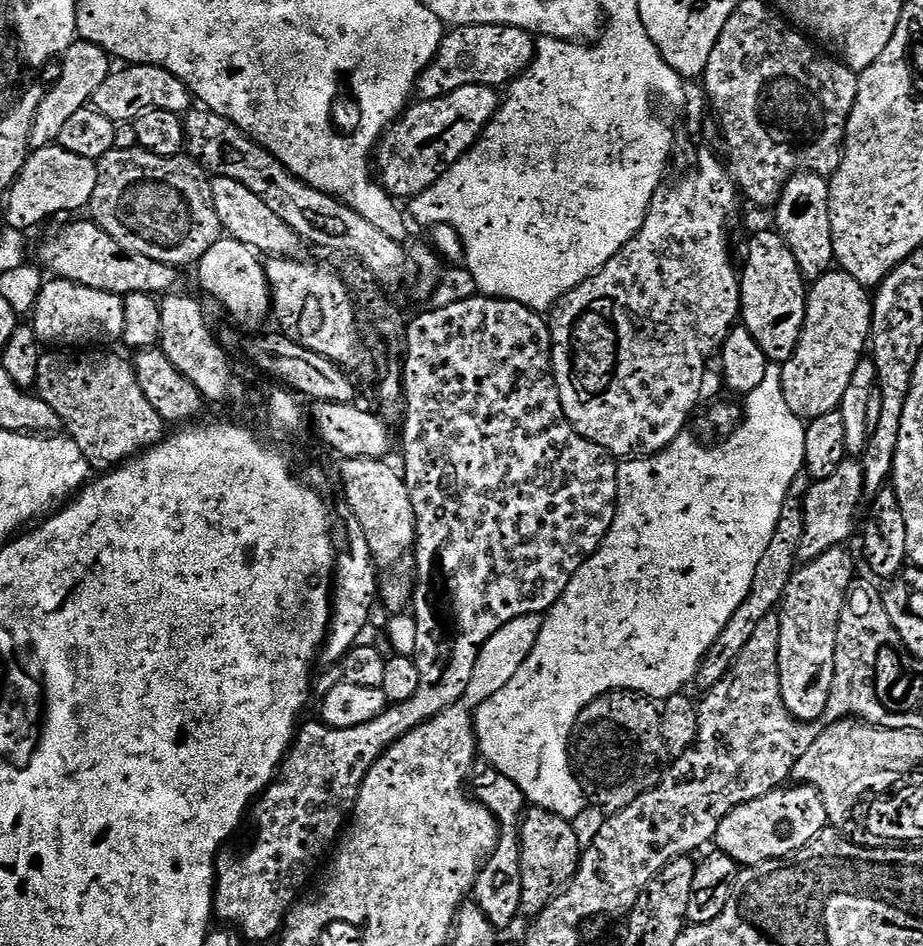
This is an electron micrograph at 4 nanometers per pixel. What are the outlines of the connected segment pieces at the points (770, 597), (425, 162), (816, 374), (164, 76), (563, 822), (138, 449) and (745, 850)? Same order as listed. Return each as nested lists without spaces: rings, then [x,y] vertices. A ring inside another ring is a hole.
[[[792,502],[785,503],[784,509],[780,512],[780,520],[776,524],[774,534],[770,538],[762,558],[758,558],[758,566],[754,570],[746,598],[738,606],[735,614],[732,615],[732,620],[726,622],[726,626],[718,634],[716,641],[708,646],[706,655],[698,665],[698,680],[704,683],[705,689],[713,688],[727,674],[732,666],[732,661],[742,650],[742,646],[746,646],[753,627],[761,624],[767,616],[773,615],[774,609],[781,601],[781,592],[790,582],[794,569],[792,559],[797,559],[800,539],[803,536],[804,515],[801,509],[797,505],[795,508]]]
[[[467,84],[442,98],[420,100],[405,108],[402,115],[393,120],[387,132],[380,137],[380,143],[374,153],[374,168],[384,191],[393,198],[401,198],[400,196],[415,198],[426,191],[442,173],[448,170],[448,167],[457,164],[476,145],[477,140],[484,135],[488,123],[496,117],[501,103],[502,96],[497,89],[485,84]]]
[[[839,270],[825,272],[811,283],[805,299],[803,329],[800,341],[789,360],[780,368],[780,385],[786,398],[786,406],[799,413],[803,408],[816,408],[828,414],[841,403],[844,393],[851,385],[851,378],[860,360],[865,355],[872,329],[872,298],[869,291]]]
[[[128,64],[109,73],[106,80],[94,90],[90,104],[106,114],[113,124],[123,126],[136,120],[138,114],[146,110],[170,110],[184,114],[193,107],[194,97],[183,82],[170,74],[170,70],[157,64]]]
[[[535,806],[525,811],[520,825],[519,917],[521,919],[533,921],[548,904],[552,903],[557,891],[556,886],[561,887],[574,877],[581,851],[582,844],[576,838],[571,821]]]
[[[56,350],[60,352],[48,352],[45,351],[40,357],[40,361],[37,366],[37,376],[34,385],[35,391],[38,393],[39,398],[46,402],[46,405],[50,406],[51,410],[57,414],[60,419],[63,431],[72,439],[78,446],[78,450],[82,450],[82,454],[86,458],[86,462],[97,473],[103,474],[137,456],[142,452],[147,452],[148,449],[159,444],[166,435],[166,423],[163,418],[158,414],[154,407],[150,406],[150,402],[146,400],[145,395],[142,392],[138,384],[138,378],[136,377],[133,365],[128,360],[124,361],[122,357],[115,356],[112,350],[90,350],[94,352],[80,352],[84,350],[74,350],[78,352],[62,352],[66,350]]]
[[[781,786],[730,811],[716,830],[713,845],[738,866],[754,866],[764,860],[780,859],[796,852],[825,831],[829,820],[815,788]]]

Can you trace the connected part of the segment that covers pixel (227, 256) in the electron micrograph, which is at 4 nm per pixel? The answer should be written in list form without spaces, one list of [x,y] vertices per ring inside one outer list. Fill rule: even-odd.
[[[222,238],[210,250],[206,250],[208,260],[200,259],[208,272],[198,278],[198,284],[205,288],[216,300],[224,303],[224,308],[236,320],[256,324],[270,312],[270,289],[261,261],[256,261],[257,253],[240,241]]]

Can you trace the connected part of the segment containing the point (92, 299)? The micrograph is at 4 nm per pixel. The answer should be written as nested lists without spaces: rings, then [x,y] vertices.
[[[55,279],[47,281],[40,292],[32,309],[33,320],[30,320],[30,325],[34,330],[37,339],[40,342],[58,342],[62,344],[68,340],[76,342],[75,345],[82,342],[92,342],[94,346],[112,346],[112,343],[119,343],[124,336],[125,326],[128,317],[125,314],[123,297],[114,295],[112,292],[104,292],[94,290],[90,287],[82,287],[78,284],[70,283],[66,280]]]

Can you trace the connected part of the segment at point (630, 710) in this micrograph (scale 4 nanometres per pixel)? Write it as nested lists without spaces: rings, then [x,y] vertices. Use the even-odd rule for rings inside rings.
[[[607,692],[590,702],[578,714],[572,727],[572,737],[568,739],[568,762],[576,776],[578,786],[582,786],[584,799],[591,807],[601,808],[605,813],[621,812],[635,798],[649,790],[652,775],[660,764],[660,755],[666,752],[660,733],[661,709],[649,697],[639,692]]]

